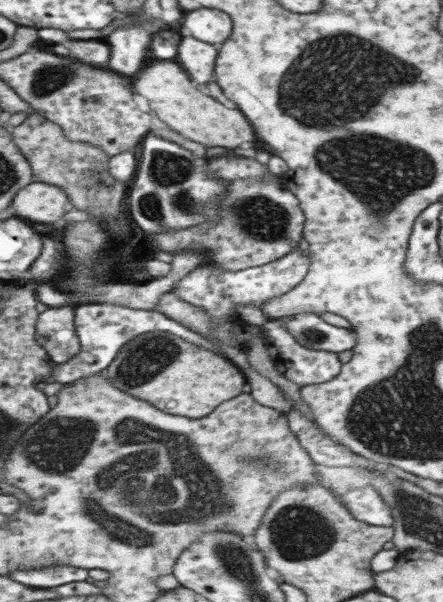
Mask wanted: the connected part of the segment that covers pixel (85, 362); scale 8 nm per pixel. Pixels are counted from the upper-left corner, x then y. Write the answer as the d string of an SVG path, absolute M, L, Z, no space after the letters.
M79 304L74 312L77 314L74 324L77 326L80 352L77 353L69 362L59 364L55 368L55 374L46 382L66 384L75 383L79 380L90 379L91 376L97 376L99 371L105 371L114 360L118 357L118 353L122 348L137 336L145 333L167 332L175 336L182 337L191 344L197 344L203 349L209 349L213 353L225 356L223 350L219 346L211 343L209 340L201 337L199 333L188 329L186 325L182 325L176 320L171 320L163 313L157 310L143 310L127 308L123 305L114 304Z

